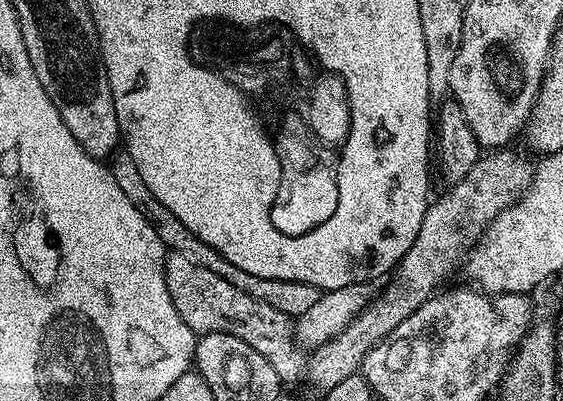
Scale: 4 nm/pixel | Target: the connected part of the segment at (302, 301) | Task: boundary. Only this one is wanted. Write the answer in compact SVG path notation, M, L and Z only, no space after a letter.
M127 152L121 153L121 158L116 163L111 163L110 169L114 180L118 180L118 188L122 188L122 192L126 192L126 196L130 196L130 204L134 204L148 217L148 221L158 232L162 244L171 253L186 256L186 260L194 260L194 264L222 276L222 280L226 280L226 284L234 284L234 288L238 288L238 292L246 292L246 296L254 296L254 300L262 300L262 304L270 304L270 308L278 308L278 312L287 314L293 320L302 317L313 304L318 304L322 293L318 287L305 282L274 280L266 276L254 276L254 272L242 272L242 268L230 264L218 251L210 248L202 240L198 240L198 236L194 236L194 232L190 232L190 228L186 228L186 224L182 224L182 220L178 220L178 216L174 216L174 212L170 212L170 208L163 206L150 192L150 188L146 188L142 176L138 172L138 164L134 164L134 160Z

